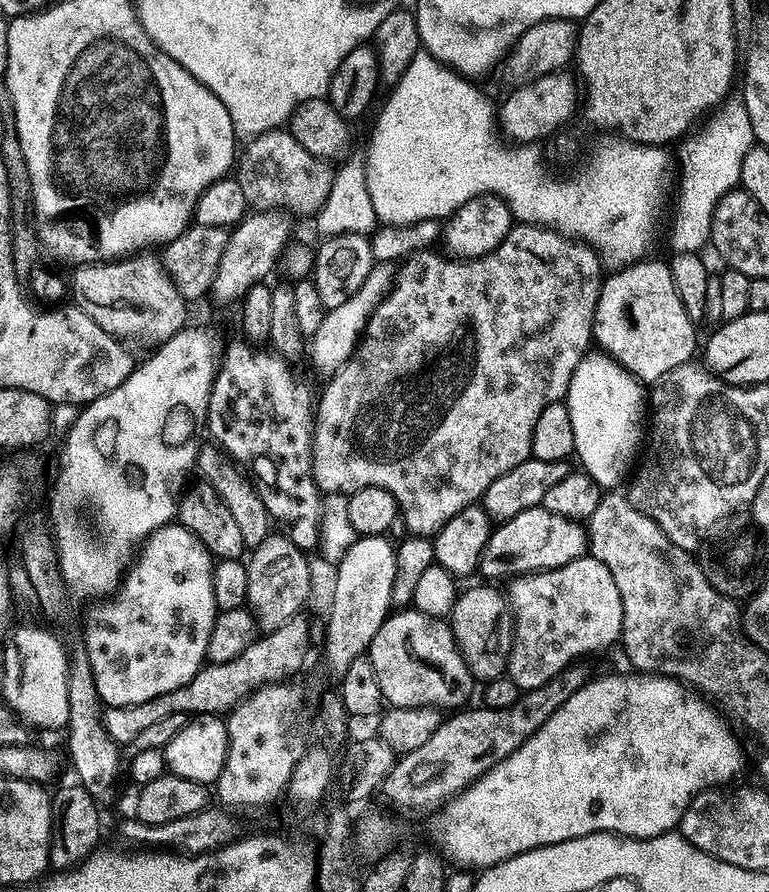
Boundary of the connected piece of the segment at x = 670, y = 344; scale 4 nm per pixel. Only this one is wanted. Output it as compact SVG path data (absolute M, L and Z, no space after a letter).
M641 258L635 264L613 271L612 276L603 281L600 286L598 306L592 319L592 335L595 343L603 351L615 357L617 362L627 372L631 372L641 382L655 382L662 378L674 366L682 366L697 355L696 328L697 325L686 314L686 306L682 306L682 298L678 298L678 290L674 286L671 267L660 260Z

